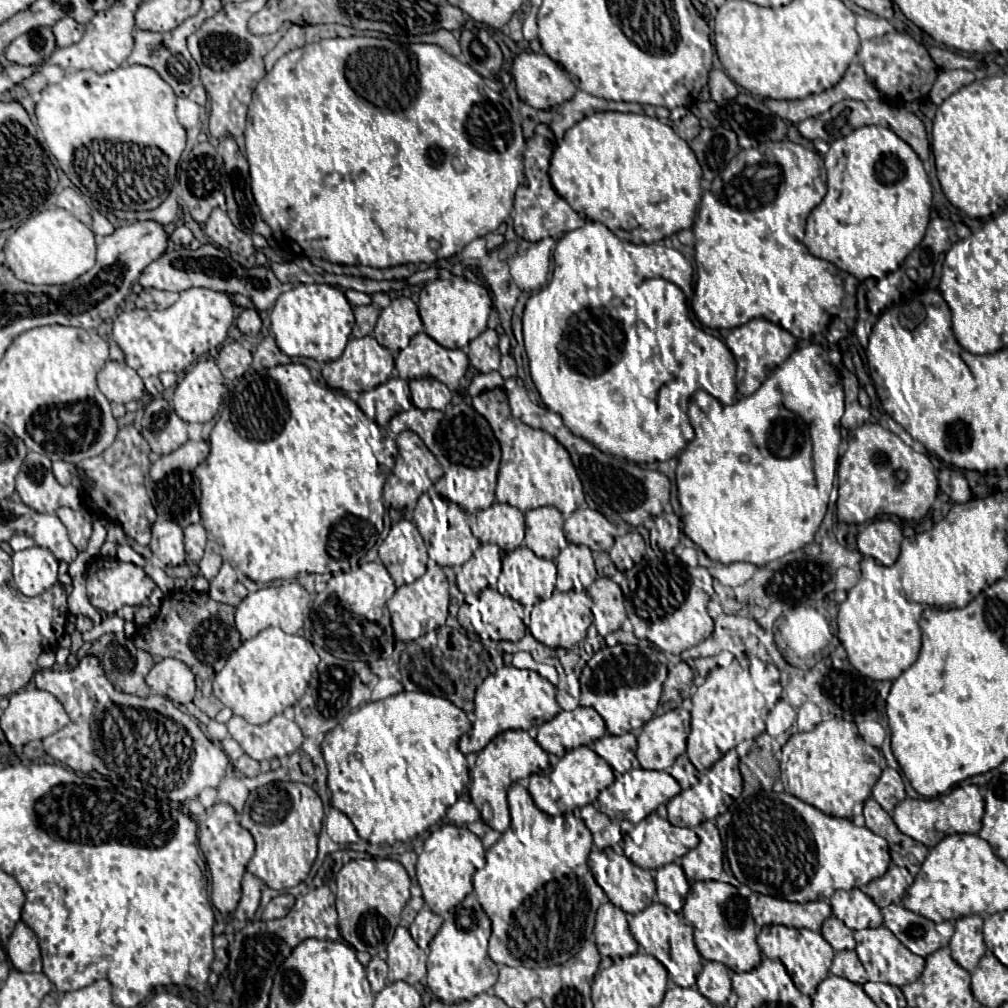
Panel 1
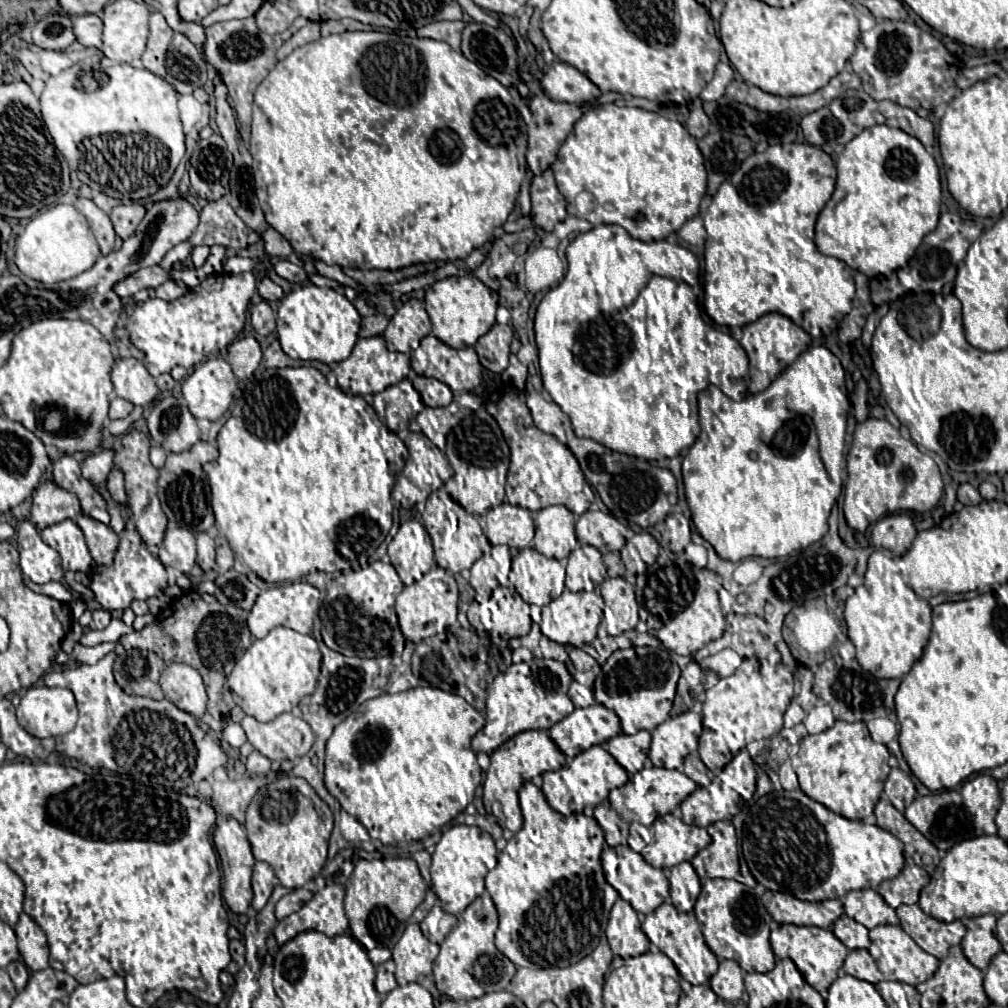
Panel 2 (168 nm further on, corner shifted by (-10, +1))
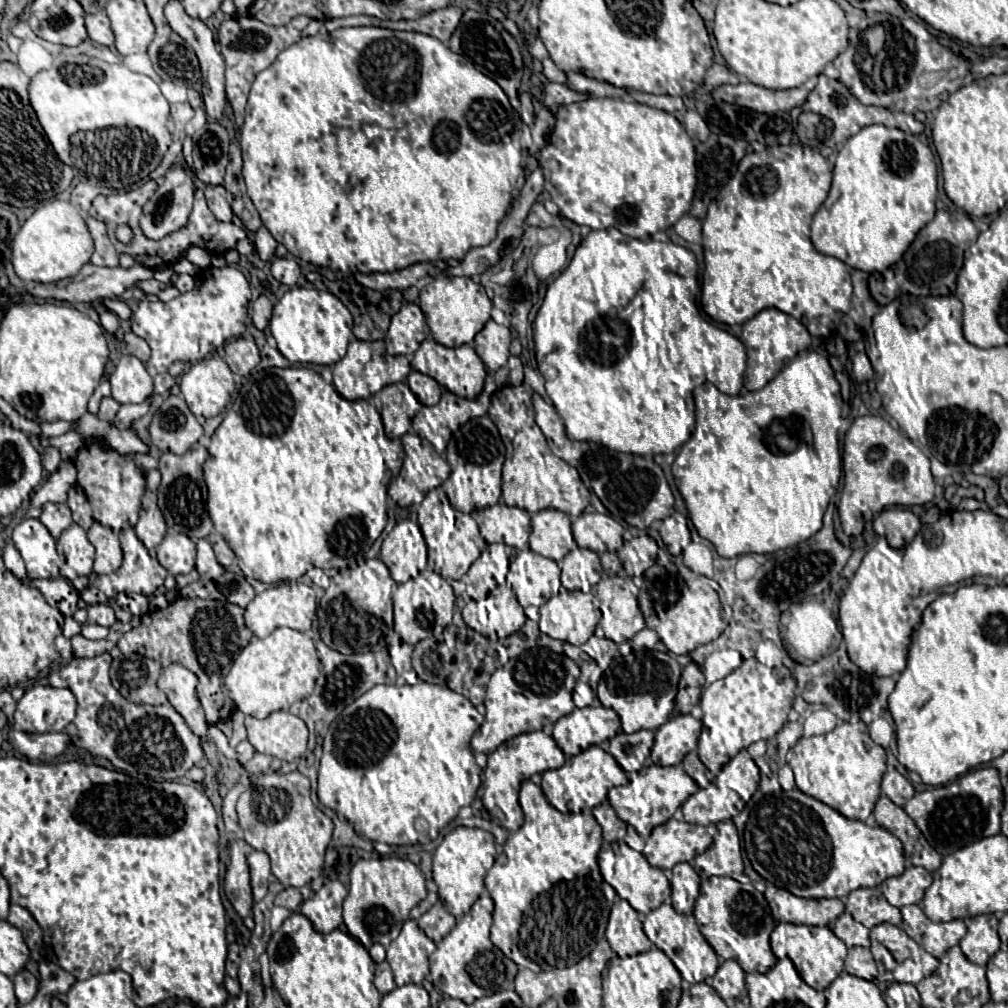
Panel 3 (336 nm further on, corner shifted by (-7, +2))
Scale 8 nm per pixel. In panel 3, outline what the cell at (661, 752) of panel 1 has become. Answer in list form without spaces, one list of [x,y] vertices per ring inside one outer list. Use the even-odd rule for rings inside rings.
[[[692,714],[676,716],[656,730],[652,746],[652,762],[660,766],[680,764],[682,758],[697,746],[702,722]]]

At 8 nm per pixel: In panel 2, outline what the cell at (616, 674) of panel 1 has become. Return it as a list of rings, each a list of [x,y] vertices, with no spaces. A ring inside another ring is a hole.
[[[621,649],[615,651],[603,665],[603,671],[595,681],[595,701],[617,713],[617,717],[621,719],[623,733],[633,735],[641,729],[653,731],[669,717],[677,681],[679,665],[667,649]]]

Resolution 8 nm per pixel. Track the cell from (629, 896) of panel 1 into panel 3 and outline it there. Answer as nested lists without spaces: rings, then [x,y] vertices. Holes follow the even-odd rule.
[[[614,842],[603,848],[598,856],[598,865],[603,880],[618,892],[620,898],[628,900],[636,912],[648,914],[670,900],[670,882],[664,872],[660,868],[652,868],[648,860],[640,852],[632,850],[626,842]]]

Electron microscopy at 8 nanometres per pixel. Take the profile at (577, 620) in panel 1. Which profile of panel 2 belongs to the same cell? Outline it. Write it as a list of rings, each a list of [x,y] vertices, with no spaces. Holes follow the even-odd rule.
[[[565,589],[557,599],[543,607],[541,631],[555,643],[583,647],[597,637],[601,617],[601,607],[589,601],[587,595]]]

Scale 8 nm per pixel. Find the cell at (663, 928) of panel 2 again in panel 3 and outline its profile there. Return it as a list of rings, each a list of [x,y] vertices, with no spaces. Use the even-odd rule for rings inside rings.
[[[662,904],[660,908],[646,914],[644,932],[674,962],[684,980],[694,984],[694,982],[704,982],[708,976],[714,976],[718,968],[718,956],[706,942],[706,938],[700,934],[692,914],[678,914],[670,904]]]

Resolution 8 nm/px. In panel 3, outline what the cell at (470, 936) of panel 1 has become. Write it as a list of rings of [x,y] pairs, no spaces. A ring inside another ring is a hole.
[[[482,892],[474,902],[470,912],[442,938],[436,952],[430,956],[430,978],[434,972],[434,988],[450,998],[458,998],[466,1004],[472,1004],[476,998],[514,988],[514,976],[518,966],[510,962],[492,942],[490,942],[490,926],[492,926],[492,898],[488,892]]]

